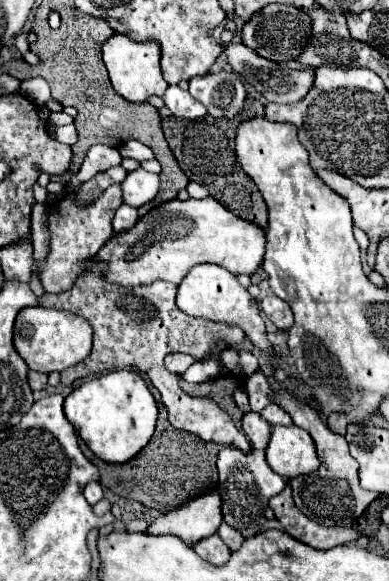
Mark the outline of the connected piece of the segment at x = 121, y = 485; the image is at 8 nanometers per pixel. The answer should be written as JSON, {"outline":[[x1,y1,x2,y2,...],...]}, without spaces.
{"outline":[[159,402,159,420,157,420,157,428,155,434,151,438,151,442,129,462,125,464,107,464,101,458,97,458,85,442,81,442,81,450,83,454,99,468,101,478,99,482,107,488,111,488,115,494,129,498,129,500,137,500,141,504,145,504,147,508,155,508,161,514,173,510,175,506,185,504,187,500,203,494,207,488,211,488,217,482,217,454,223,446,219,444,209,444,203,442,201,438,181,432,177,428,173,428,167,420,167,410,165,406]]}

